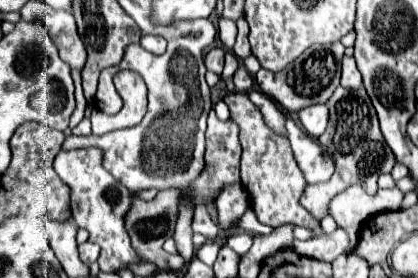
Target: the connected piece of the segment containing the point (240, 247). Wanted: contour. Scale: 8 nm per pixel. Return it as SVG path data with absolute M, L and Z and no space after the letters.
M234 233L234 235L230 235L230 239L227 239L227 245L242 256L252 246L252 237L248 233Z

